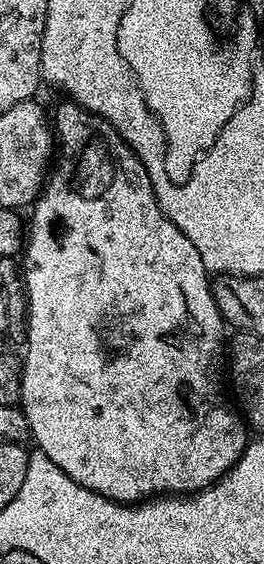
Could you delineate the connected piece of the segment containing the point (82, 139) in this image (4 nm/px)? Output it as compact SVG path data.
M65 103L69 104L61 104L58 106L57 116L55 112L55 140L59 145L59 155L56 157L55 167L50 171L46 179L41 195L38 196L31 205L33 221L28 221L27 239L23 249L25 268L29 271L27 274L24 273L23 276L25 282L25 297L27 299L27 341L29 340L29 345L25 348L25 360L23 359L23 369L21 371L21 399L19 401L19 407L21 411L25 413L25 417L29 423L29 435L32 443L37 443L34 445L36 445L43 454L47 454L47 458L51 458L51 462L55 462L55 466L59 466L70 478L75 482L79 482L79 486L83 486L87 490L98 492L100 496L106 496L108 500L115 500L119 504L135 504L143 500L156 498L162 494L188 494L197 492L201 488L211 486L220 476L226 476L235 466L235 462L243 454L247 443L247 435L245 436L245 428L247 429L246 421L242 419L236 411L233 413L232 410L225 405L225 396L221 393L221 368L223 372L223 357L227 352L227 332L225 336L227 325L225 321L221 319L221 312L217 308L217 302L213 297L211 273L209 269L205 267L199 250L195 250L195 246L191 246L191 238L187 238L187 234L183 234L183 230L179 230L179 226L175 226L175 222L171 222L166 218L163 214L163 210L157 205L151 178L147 174L143 162L133 153L132 146L101 116L96 116L95 113L89 112L76 103Z

